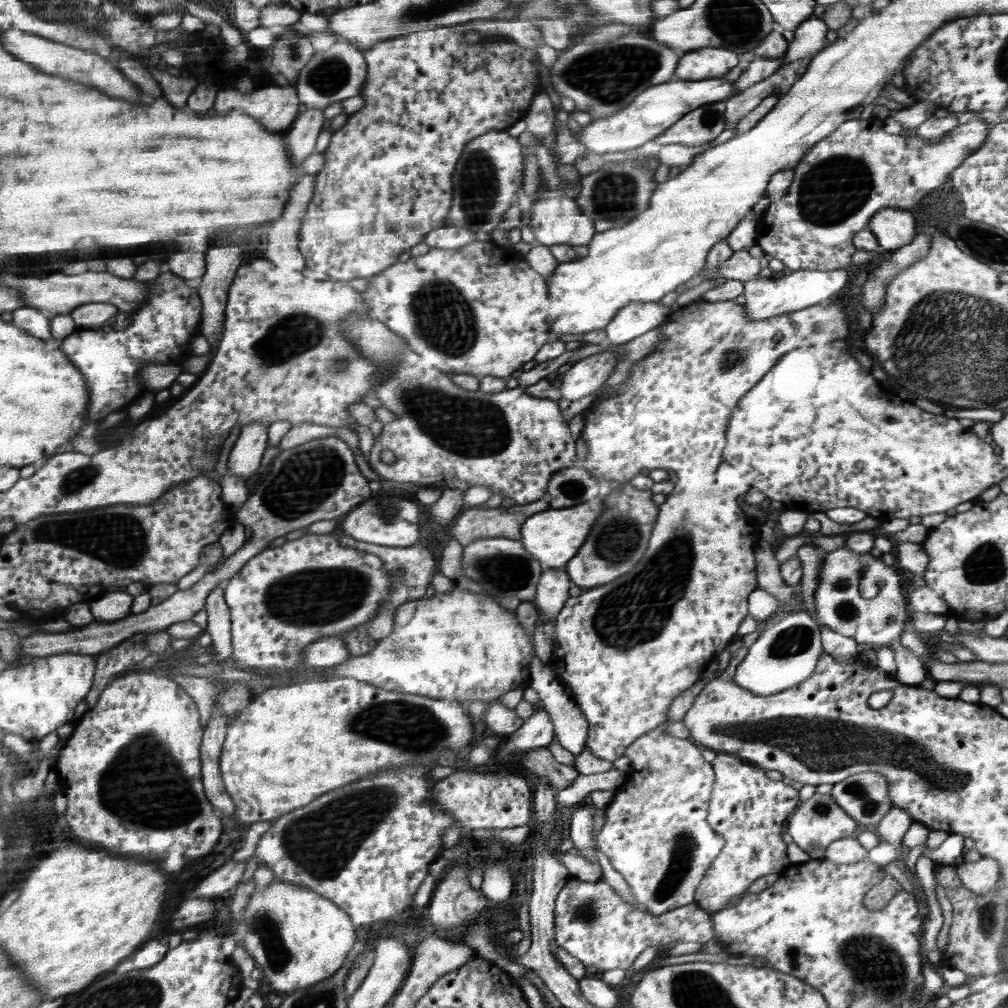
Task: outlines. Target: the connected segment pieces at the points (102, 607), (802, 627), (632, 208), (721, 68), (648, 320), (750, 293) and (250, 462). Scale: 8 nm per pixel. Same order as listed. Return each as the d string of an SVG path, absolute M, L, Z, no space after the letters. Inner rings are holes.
M126 590L106 593L98 602L89 605L93 618L97 622L110 623L123 619L131 612L135 597Z
M790 611L772 628L761 627L761 634L747 648L732 681L760 696L773 695L809 679L817 670L822 651L821 626L816 618L808 612Z
M647 155L645 162L639 162L639 164L614 162L581 177L581 191L574 199L581 212L594 221L596 232L601 233L610 228L623 226L649 208L650 196L653 196L652 192L656 188L656 184L652 182L652 176L658 164L660 164L658 156Z
M699 48L679 57L675 70L677 79L697 81L724 77L738 64L738 56L726 48Z
M630 303L622 307L612 322L605 327L606 336L612 345L622 346L629 340L642 336L648 330L657 328L672 312L669 306L653 303Z
M838 268L826 272L810 270L786 271L773 278L758 278L744 283L745 305L751 320L766 320L779 314L796 312L812 304L818 304L846 286L848 272Z
M250 423L241 428L240 436L227 459L227 470L242 479L249 479L260 468L267 449L268 427L264 423Z

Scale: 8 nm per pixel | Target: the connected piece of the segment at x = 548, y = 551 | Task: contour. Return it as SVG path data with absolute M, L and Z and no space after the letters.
M600 494L596 498L592 498L590 502L575 505L572 508L560 508L560 510L548 510L548 512L540 512L537 515L529 516L524 526L521 528L521 543L525 545L525 549L536 560L540 562L543 568L560 568L576 556L578 549L584 544L588 533L596 519L604 510L604 497L606 494Z

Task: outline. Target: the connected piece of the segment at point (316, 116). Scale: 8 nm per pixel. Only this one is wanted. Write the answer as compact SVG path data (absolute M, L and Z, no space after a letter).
M309 108L304 114L299 114L292 126L285 131L290 148L294 148L294 164L308 158L314 150L316 138L323 131L325 116L324 108Z

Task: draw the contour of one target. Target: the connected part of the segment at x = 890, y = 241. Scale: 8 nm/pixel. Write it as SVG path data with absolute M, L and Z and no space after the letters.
M886 207L878 214L874 215L868 224L869 229L876 237L878 246L884 250L896 250L900 246L910 244L917 236L914 216L910 212L902 209Z

